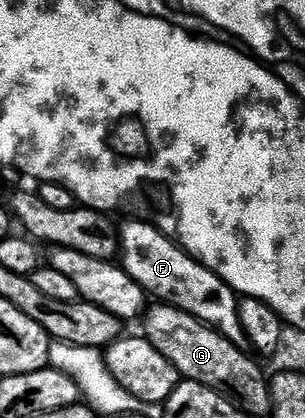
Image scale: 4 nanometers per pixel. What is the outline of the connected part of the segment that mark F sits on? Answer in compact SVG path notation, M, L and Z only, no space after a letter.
M136 219L128 222L126 229L120 230L120 252L125 253L123 268L128 271L133 281L141 284L146 294L153 293L158 302L167 305L176 305L177 308L190 313L204 325L223 334L231 343L244 346L246 344L245 332L239 323L237 310L238 294L219 275L215 275L207 267L203 267L190 253L185 252L176 241L159 232L148 221Z

